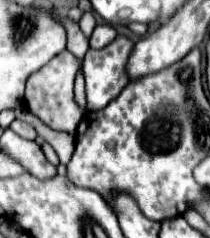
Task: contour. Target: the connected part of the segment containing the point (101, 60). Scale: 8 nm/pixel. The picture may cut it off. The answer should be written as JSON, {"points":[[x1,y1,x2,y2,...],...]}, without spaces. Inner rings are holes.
{"points":[[118,35,110,45,102,49,88,49,84,55,84,79,88,109,100,111,128,85,128,57,134,41]]}

